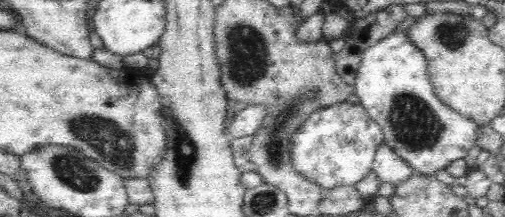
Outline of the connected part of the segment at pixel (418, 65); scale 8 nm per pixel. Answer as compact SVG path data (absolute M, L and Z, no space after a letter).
M409 28L392 29L390 35L362 53L354 86L354 100L381 127L385 143L416 174L434 174L452 161L465 158L476 141L478 124L452 111L434 93L425 55L410 41Z

